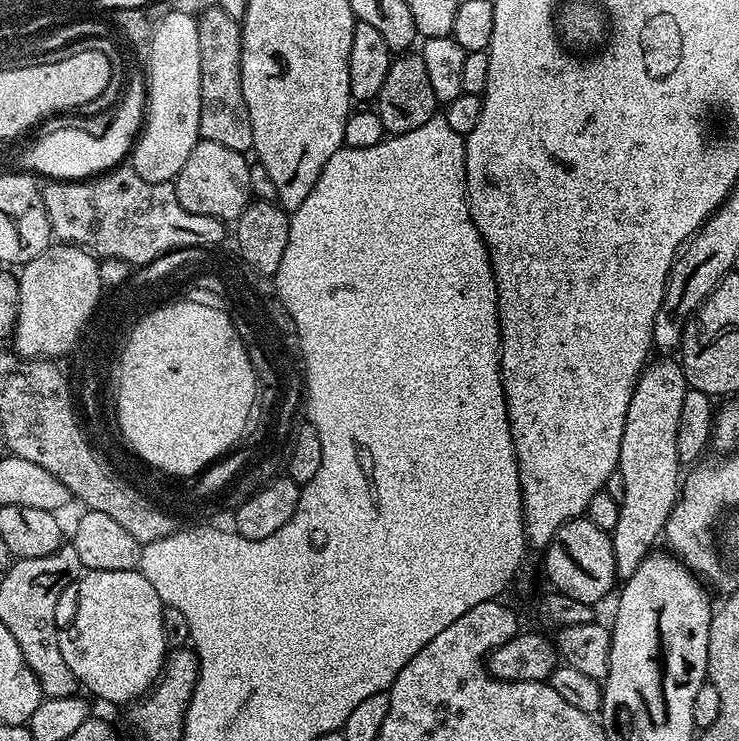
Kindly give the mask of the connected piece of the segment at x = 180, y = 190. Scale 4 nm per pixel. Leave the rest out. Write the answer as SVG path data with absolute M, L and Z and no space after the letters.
M200 140L190 150L186 166L176 175L178 202L194 214L206 214L225 222L234 222L253 199L250 190L250 160L243 152L218 146L218 142Z

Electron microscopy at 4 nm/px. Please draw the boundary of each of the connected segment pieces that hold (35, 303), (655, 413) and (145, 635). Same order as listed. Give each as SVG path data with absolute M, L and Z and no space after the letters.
M56 242L19 269L20 301L14 329L15 351L22 350L32 355L40 355L40 353L63 352L69 344L72 344L80 325L84 323L84 317L88 316L89 309L101 303L102 285L99 266L100 260L93 253L81 248L79 244Z
M679 359L655 360L640 373L630 398L630 406L626 410L626 426L622 430L618 470L622 474L625 493L620 502L618 526L611 533L616 574L621 581L629 580L634 570L638 570L638 566L642 566L642 562L657 547L656 539L659 541L663 537L664 527L682 487L682 465L678 458L678 418L682 418L682 398L686 398L688 393L688 380L684 377L684 366Z
M98 570L97 572L85 571L81 575L78 583L75 585L76 592L76 613L72 616L72 625L66 627L60 633L60 649L62 650L62 659L65 660L66 666L70 666L70 670L74 674L77 685L89 688L94 695L100 700L109 700L112 704L124 704L135 702L145 695L156 683L160 677L164 667L164 658L166 655L166 645L162 638L162 614L166 605L158 598L158 590L154 590L154 586L150 586L148 579L139 570Z

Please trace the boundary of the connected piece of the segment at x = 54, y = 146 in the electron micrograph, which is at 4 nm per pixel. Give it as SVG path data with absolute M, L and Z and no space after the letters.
M143 83L127 85L118 107L111 113L110 119L101 136L86 128L63 128L45 132L31 145L32 149L24 156L23 167L37 177L58 180L83 180L99 176L121 163L120 160L131 153L136 138L140 134L142 121L146 115L146 88Z

